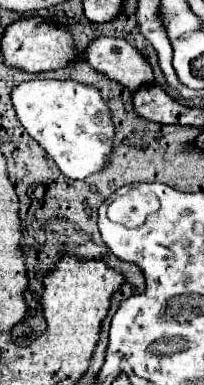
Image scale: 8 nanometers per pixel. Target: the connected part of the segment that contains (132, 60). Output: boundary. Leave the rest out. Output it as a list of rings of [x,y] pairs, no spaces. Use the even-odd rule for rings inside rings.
[[[97,38],[85,50],[85,58],[97,72],[121,82],[131,92],[155,82],[149,60],[127,40]]]

